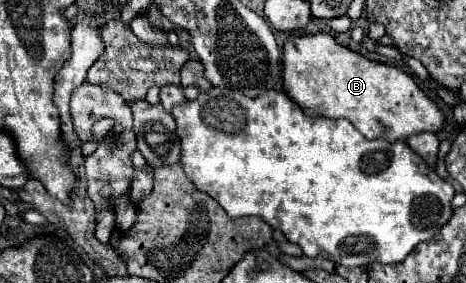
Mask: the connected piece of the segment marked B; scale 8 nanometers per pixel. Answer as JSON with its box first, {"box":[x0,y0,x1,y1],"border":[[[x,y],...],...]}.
{"box":[283,32,443,140],"border":[[[317,32],[317,34],[291,34],[285,40],[283,48],[283,92],[293,98],[307,114],[321,114],[327,118],[345,118],[349,120],[365,138],[385,136],[389,130],[389,140],[405,140],[411,134],[431,130],[437,132],[443,124],[443,114],[437,104],[413,82],[413,78],[389,64],[367,60],[365,56],[349,50],[347,46],[339,44],[331,34]]]}

